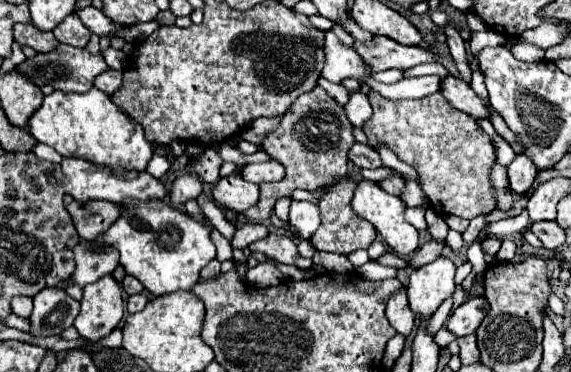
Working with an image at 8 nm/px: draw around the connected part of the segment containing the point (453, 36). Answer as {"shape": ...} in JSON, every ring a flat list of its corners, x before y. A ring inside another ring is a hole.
{"shape":[[448,24,448,26,444,26,444,34,446,34,446,38,448,38,446,42,448,42,448,48,450,48,450,54,452,54,452,58,454,58,454,60,456,60,456,64,458,64,460,78,462,78,464,82,470,82,472,72,470,72,470,66,468,66,466,44,464,44,464,40,460,38,458,28,456,28,456,26,452,26,452,24]]}

